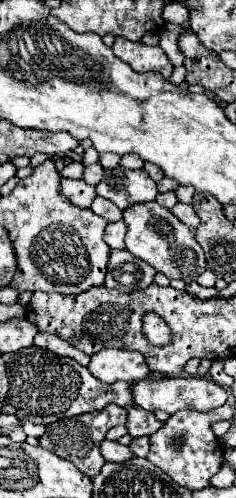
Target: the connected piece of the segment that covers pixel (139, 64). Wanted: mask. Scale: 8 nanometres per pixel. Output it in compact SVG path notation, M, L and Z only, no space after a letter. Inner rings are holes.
M120 36L116 38L112 50L136 72L160 72L164 78L172 74L172 64L160 46L146 46L142 42L130 42Z

